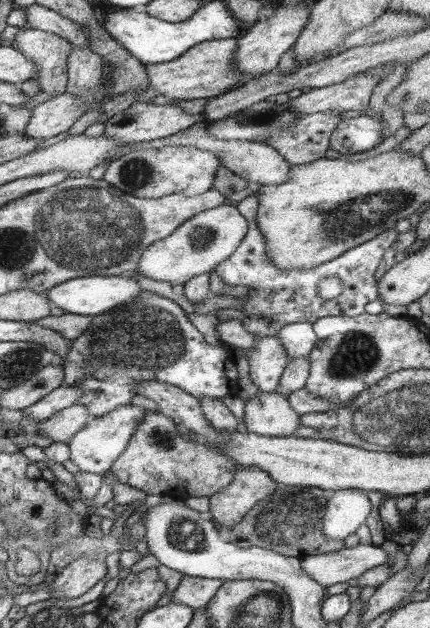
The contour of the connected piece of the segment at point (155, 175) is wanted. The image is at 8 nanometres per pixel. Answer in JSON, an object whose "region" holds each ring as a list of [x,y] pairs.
{"region":[[[190,146],[132,150],[109,164],[103,179],[120,191],[143,199],[205,194],[206,191],[214,190],[218,169],[222,167],[222,161],[218,160],[216,153]]]}

